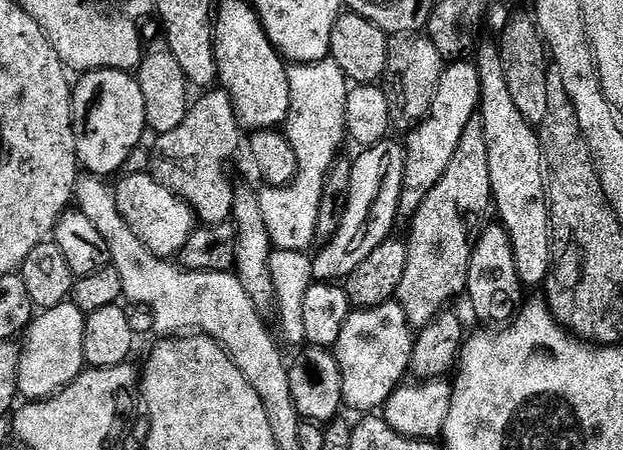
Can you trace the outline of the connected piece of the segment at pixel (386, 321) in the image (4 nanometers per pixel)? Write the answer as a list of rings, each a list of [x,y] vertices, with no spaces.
[[[390,298],[370,308],[358,308],[350,311],[347,322],[343,322],[343,330],[339,330],[339,338],[331,351],[339,362],[341,375],[341,399],[346,405],[353,407],[357,414],[369,414],[380,409],[386,397],[403,378],[404,372],[410,371],[413,363],[414,329],[409,329],[411,317],[405,313],[403,306],[396,299]]]

